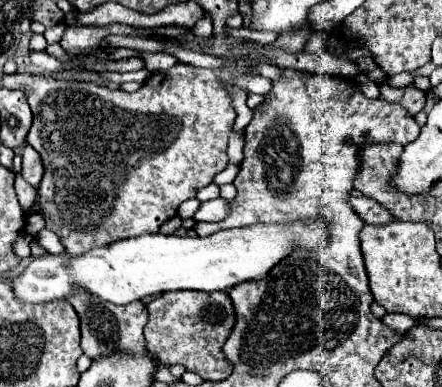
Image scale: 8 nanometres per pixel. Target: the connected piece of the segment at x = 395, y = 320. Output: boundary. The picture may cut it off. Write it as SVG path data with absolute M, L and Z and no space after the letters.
M386 313L386 315L382 317L382 321L384 321L388 327L392 327L392 329L396 329L396 331L400 331L400 333L406 333L412 325L416 325L416 321L412 321L408 315L390 315L390 313Z

